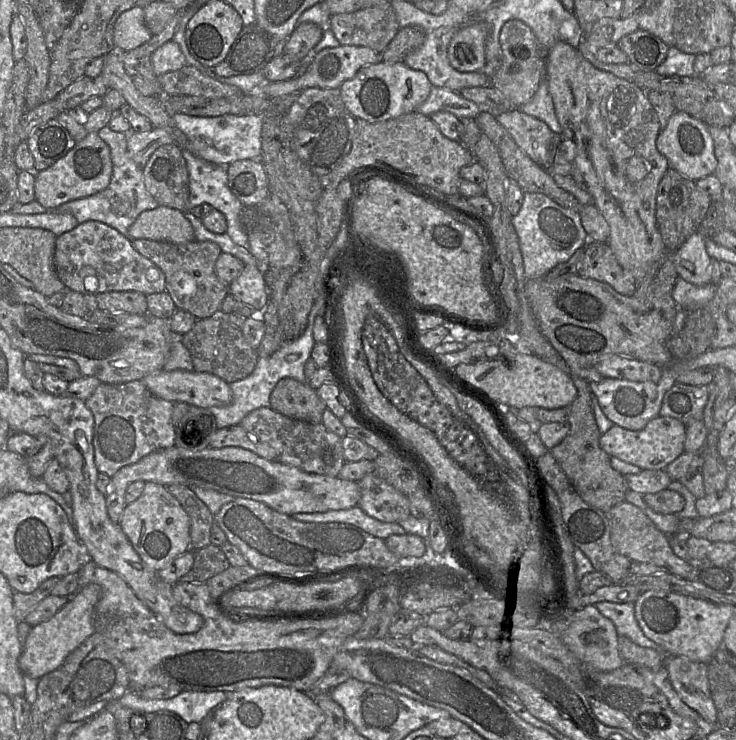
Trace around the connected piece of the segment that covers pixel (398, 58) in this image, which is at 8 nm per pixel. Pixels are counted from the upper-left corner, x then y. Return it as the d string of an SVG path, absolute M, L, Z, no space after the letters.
M402 27L380 54L380 59L386 63L403 62L406 56L423 44L424 40L425 32L421 27Z

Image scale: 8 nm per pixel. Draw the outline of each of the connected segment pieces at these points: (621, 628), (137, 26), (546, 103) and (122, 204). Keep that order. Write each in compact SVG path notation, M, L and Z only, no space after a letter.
M602 601L595 605L604 616L614 623L619 636L625 636L639 646L648 647L667 655L664 649L649 639L640 628L635 617L635 606L633 602L614 603Z
M138 5L123 12L117 19L113 34L114 47L132 51L148 42L152 36L145 24L144 7Z
M547 78L541 81L533 97L519 110L543 121L555 135L562 134L562 127L556 117L553 100L548 90Z
M105 126L97 132L108 145L112 162L112 175L108 186L87 197L67 202L56 209L58 212L73 215L79 223L95 220L102 222L128 237L128 229L142 212L159 206L158 202L146 190L143 172L127 151L127 133L115 132Z

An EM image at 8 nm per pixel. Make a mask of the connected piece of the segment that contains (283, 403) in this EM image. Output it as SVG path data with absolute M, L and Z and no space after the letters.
M285 377L280 379L273 388L269 407L289 418L319 424L322 420L322 414L326 409L326 404L317 395L316 390L309 386L307 381L302 383L293 378Z

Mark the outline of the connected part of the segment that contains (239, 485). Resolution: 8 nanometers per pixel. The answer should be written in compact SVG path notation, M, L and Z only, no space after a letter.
M173 445L151 452L137 462L120 468L111 477L112 493L106 495L106 506L108 515L114 522L118 523L126 507L128 485L139 480L161 485L180 484L189 488L211 489L235 498L260 501L287 515L349 509L357 506L361 498L361 490L356 481L308 473L279 460L266 460L241 447L190 450Z

